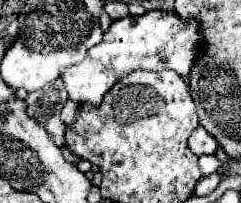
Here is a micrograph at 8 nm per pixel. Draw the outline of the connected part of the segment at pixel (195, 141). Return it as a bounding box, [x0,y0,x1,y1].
[189,125,219,157]

